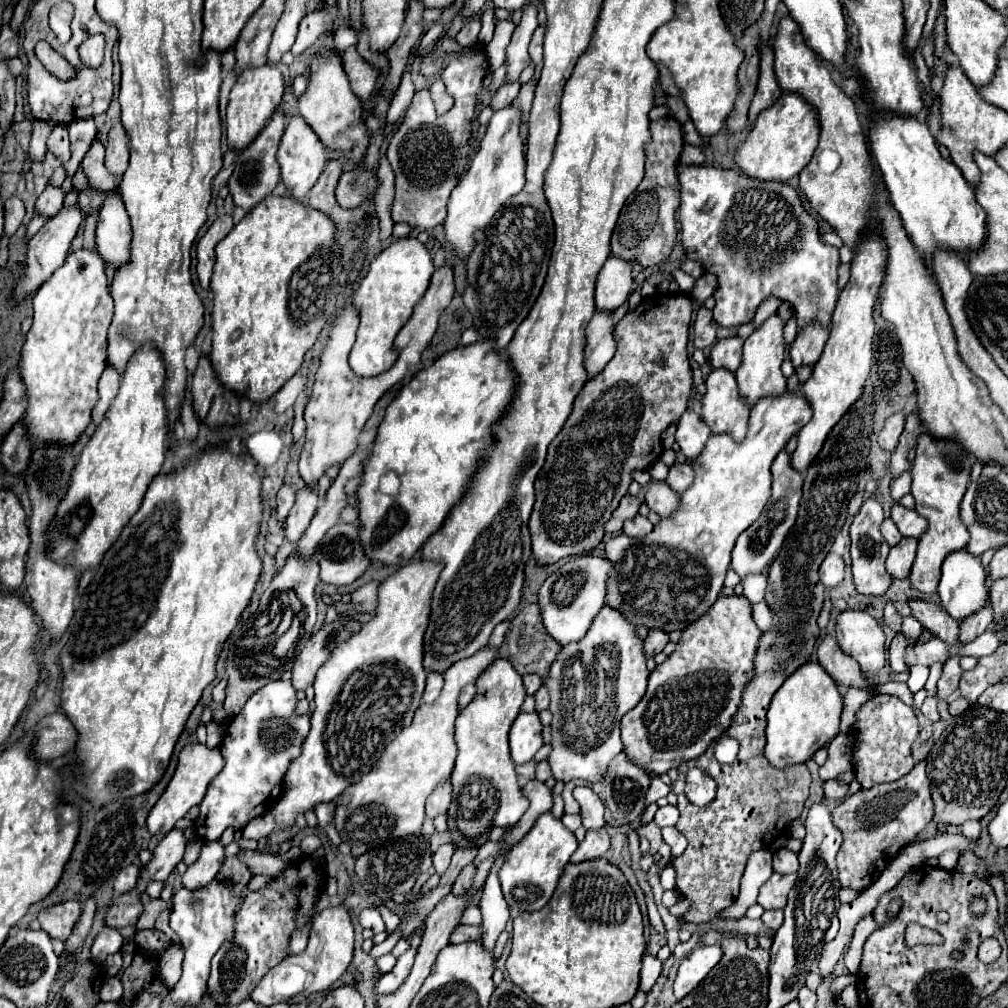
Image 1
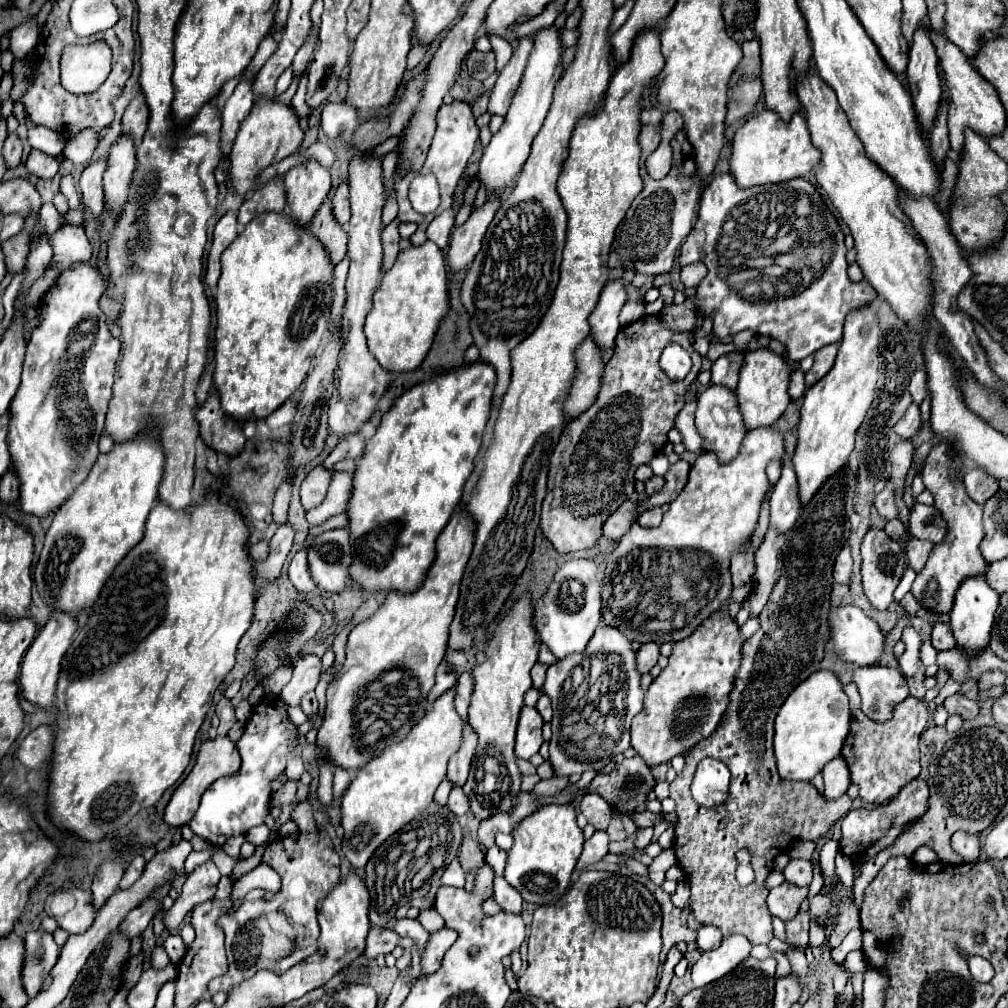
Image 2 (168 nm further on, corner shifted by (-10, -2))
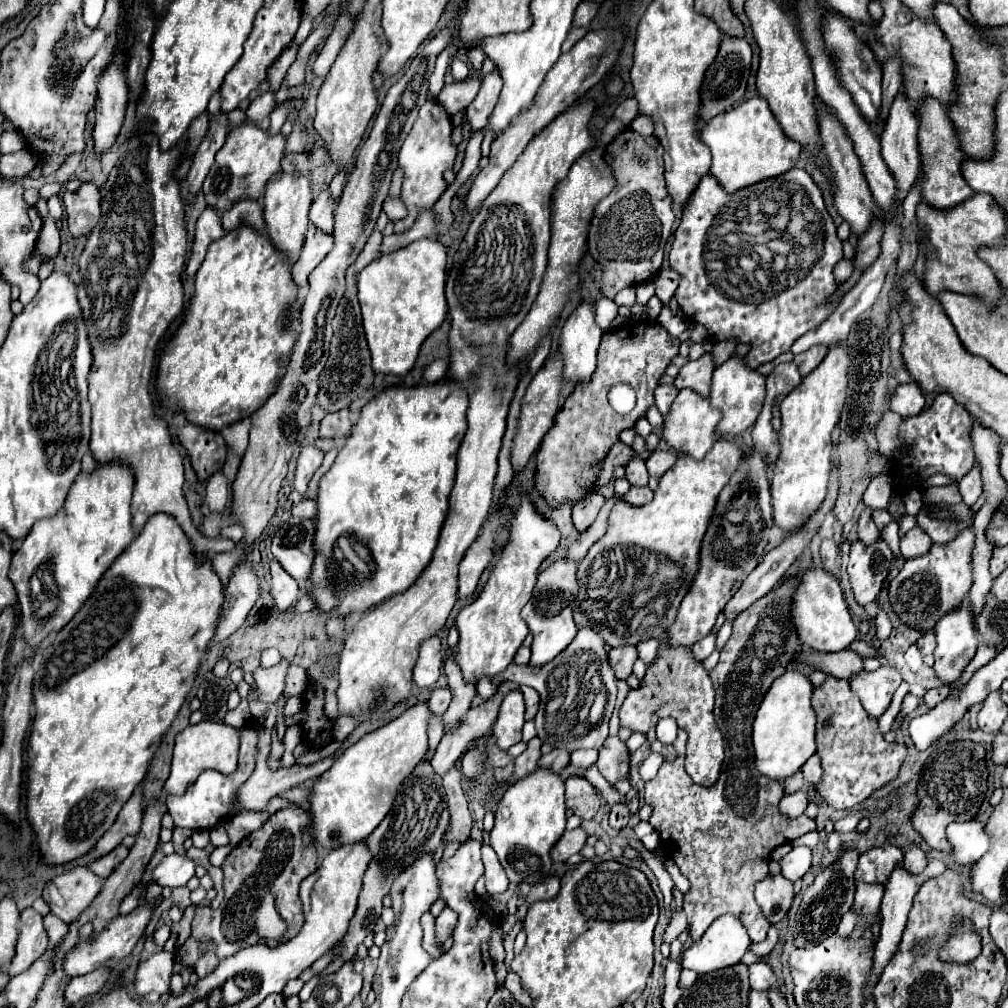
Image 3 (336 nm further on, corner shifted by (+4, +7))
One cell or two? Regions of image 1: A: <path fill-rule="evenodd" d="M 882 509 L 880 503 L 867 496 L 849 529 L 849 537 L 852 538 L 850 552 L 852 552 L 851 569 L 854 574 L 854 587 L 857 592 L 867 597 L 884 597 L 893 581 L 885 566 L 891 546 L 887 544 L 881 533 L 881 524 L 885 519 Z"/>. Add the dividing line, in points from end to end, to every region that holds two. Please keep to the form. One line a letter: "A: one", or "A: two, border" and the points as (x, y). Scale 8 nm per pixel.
A: one

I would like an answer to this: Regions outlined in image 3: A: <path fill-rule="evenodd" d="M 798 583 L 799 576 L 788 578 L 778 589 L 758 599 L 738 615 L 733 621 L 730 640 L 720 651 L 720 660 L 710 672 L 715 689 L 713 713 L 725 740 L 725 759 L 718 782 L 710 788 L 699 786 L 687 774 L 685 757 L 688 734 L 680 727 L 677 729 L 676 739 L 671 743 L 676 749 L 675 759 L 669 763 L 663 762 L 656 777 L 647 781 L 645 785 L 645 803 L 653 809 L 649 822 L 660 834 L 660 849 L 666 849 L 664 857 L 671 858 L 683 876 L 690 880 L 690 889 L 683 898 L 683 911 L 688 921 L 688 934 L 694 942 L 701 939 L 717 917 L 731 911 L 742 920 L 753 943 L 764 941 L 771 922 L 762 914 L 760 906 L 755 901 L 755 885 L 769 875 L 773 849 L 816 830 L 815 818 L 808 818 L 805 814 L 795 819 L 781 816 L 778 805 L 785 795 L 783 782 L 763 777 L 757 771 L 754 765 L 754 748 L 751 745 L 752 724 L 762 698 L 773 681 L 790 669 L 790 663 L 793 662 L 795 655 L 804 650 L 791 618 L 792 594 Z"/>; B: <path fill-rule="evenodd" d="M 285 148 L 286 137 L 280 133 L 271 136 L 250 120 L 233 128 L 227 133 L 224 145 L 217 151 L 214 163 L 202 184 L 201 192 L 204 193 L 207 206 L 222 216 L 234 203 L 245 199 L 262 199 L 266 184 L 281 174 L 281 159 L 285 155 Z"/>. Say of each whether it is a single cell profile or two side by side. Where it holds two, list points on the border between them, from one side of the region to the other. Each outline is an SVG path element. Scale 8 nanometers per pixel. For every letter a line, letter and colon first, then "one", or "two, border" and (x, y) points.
A: one
B: one

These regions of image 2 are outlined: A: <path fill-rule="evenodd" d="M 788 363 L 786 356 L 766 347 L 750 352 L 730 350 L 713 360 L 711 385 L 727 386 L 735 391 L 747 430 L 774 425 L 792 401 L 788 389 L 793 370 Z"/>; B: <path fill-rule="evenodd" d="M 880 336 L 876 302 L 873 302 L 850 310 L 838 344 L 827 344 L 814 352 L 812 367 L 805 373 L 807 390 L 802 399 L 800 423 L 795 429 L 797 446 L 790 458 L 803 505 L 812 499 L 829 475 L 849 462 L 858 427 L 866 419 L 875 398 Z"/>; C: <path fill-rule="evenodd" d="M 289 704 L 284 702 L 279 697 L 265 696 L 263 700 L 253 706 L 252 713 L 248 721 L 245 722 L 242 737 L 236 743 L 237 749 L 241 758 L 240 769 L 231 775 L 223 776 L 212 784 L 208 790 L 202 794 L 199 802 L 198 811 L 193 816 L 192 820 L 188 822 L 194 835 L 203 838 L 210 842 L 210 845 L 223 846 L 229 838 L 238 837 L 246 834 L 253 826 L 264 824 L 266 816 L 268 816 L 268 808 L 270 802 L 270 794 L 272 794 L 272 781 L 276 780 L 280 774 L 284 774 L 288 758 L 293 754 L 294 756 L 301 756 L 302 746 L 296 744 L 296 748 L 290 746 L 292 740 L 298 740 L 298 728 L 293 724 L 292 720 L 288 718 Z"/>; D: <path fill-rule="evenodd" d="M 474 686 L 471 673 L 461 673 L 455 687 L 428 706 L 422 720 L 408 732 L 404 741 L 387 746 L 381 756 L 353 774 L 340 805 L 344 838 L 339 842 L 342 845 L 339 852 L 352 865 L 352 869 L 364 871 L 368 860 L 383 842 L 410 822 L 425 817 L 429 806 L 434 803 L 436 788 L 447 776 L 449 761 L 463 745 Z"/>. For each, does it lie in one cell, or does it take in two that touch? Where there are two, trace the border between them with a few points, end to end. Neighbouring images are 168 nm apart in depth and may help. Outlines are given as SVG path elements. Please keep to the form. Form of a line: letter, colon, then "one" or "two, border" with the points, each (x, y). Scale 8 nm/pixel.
A: two, border (744, 352), (739, 371), (735, 390)
B: two, border (838, 344), (831, 367), (823, 376), (807, 387)
C: one
D: two, border (455, 687), (455, 710), (466, 721)

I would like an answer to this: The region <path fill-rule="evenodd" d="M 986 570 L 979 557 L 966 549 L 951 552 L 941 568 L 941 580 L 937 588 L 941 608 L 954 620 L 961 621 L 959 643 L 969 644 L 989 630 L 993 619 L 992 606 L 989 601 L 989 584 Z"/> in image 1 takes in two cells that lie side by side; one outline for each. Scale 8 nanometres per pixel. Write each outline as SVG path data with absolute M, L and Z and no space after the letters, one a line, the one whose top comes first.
M966 549L951 552L941 568L941 580L937 588L941 608L954 620L962 621L972 616L989 601L989 584L986 570L979 557Z
M987 601L987 604L983 605L979 612L975 612L972 616L961 621L958 635L959 643L969 644L979 638L981 634L989 630L992 619L992 606L990 601Z

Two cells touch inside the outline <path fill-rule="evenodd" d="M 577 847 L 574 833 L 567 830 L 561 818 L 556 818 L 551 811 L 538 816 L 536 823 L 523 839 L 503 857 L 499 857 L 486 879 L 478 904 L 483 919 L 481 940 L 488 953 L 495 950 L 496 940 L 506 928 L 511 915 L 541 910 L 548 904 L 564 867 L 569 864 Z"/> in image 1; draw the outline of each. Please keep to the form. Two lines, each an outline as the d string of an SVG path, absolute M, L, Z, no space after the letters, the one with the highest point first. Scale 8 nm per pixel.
M552 811L538 816L532 829L510 851L505 853L505 860L498 869L501 890L512 914L534 912L548 904L564 867L569 864L577 847L578 843L574 833L567 830L561 818L552 815Z
M504 856L499 857L497 863L492 867L478 904L483 919L481 940L488 953L493 953L495 950L496 940L506 928L508 919L513 915L504 899L498 879L498 869L502 866L503 860L505 860Z

